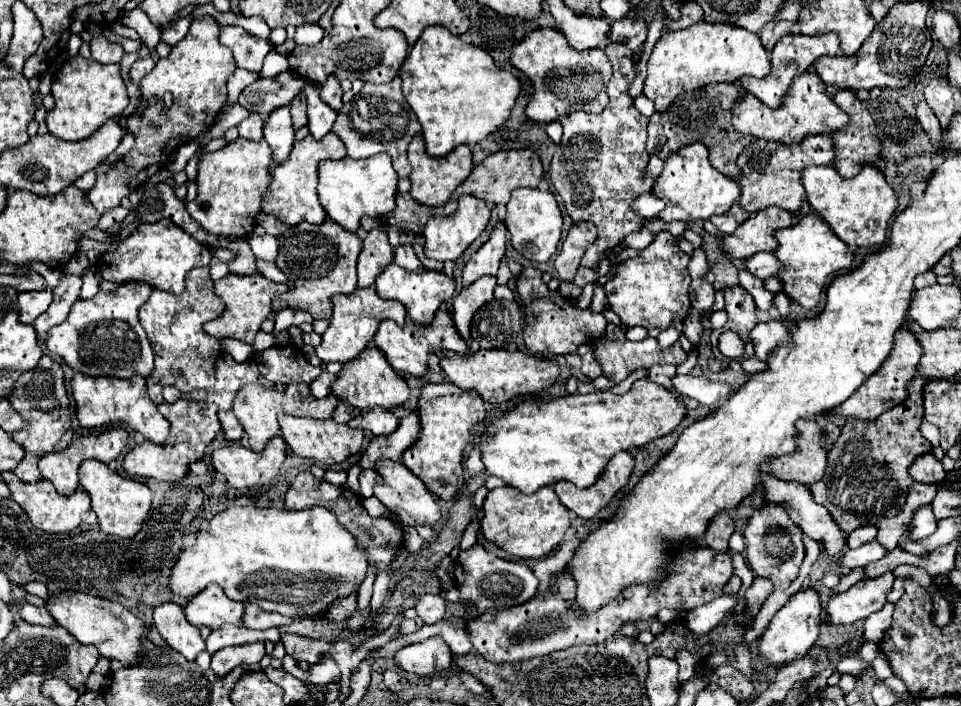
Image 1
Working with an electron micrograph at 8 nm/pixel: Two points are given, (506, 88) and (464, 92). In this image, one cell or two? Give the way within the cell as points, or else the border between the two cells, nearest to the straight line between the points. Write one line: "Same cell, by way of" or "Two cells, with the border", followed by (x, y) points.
Same cell, by way of (486, 97)

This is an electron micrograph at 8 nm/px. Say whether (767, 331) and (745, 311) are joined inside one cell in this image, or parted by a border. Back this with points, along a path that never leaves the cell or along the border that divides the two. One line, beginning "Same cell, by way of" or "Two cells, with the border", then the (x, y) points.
Two cells, with the border (755, 355), (752, 338), (750, 338), (750, 332), (752, 331), (752, 328), (754, 328), (754, 326), (759, 323)

